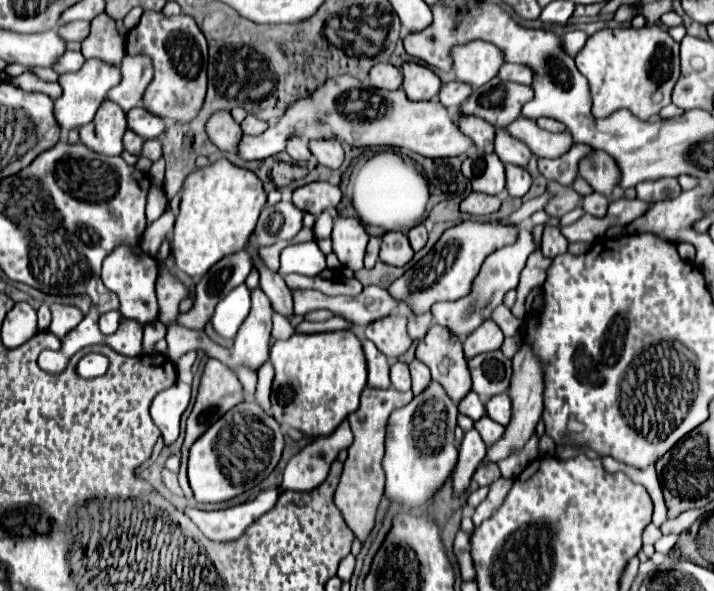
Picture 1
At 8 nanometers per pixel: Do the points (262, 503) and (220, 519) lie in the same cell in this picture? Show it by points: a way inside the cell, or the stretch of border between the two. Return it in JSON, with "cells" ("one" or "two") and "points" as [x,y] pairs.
{"cells":"one","points":[[241,511]]}

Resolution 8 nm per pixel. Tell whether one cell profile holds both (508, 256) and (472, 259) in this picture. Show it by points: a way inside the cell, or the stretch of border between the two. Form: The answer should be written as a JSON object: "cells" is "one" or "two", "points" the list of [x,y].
{"cells":"two","points":[[462,298],[471,292],[471,285],[473,285],[475,277],[480,273],[484,260],[492,252],[504,246],[512,245],[518,239],[520,226]]}

